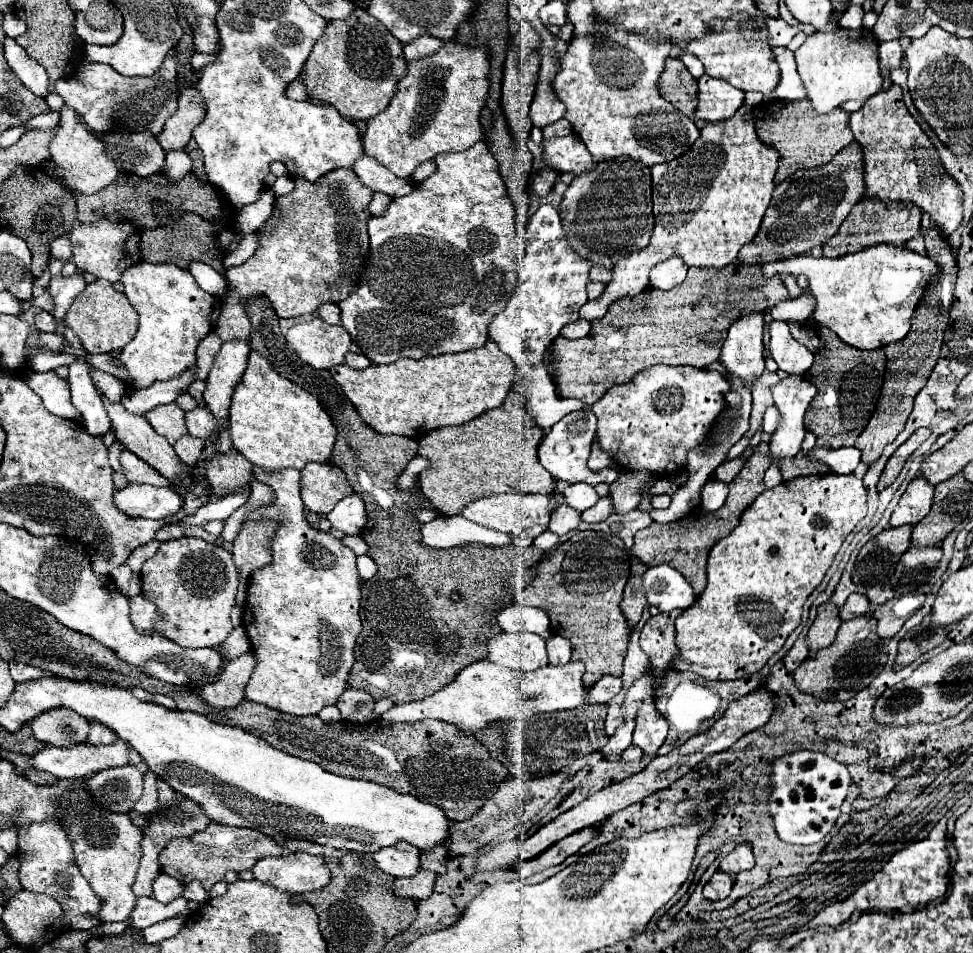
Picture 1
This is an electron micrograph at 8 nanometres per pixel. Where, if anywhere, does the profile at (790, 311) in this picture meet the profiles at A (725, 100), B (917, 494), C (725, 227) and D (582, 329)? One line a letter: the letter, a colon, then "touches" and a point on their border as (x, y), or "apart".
A: apart
B: apart
C: apart
D: apart

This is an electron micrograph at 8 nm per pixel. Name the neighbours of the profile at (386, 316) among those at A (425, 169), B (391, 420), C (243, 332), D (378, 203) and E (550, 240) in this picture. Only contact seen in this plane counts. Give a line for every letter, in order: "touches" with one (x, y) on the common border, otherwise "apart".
A: touches (430, 174)
B: touches (430, 356)
C: touches (366, 260)
D: touches (385, 211)
E: touches (493, 317)

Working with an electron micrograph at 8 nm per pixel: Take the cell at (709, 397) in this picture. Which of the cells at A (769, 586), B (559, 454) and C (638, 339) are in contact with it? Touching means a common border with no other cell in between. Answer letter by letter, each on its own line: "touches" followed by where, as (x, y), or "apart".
A: apart
B: touches (596, 423)
C: touches (642, 370)

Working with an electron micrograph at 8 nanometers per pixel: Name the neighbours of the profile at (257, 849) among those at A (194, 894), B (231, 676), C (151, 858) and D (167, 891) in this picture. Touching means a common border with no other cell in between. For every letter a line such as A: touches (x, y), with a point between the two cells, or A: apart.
A: touches (200, 883)
B: apart
C: touches (173, 838)
D: touches (173, 877)

